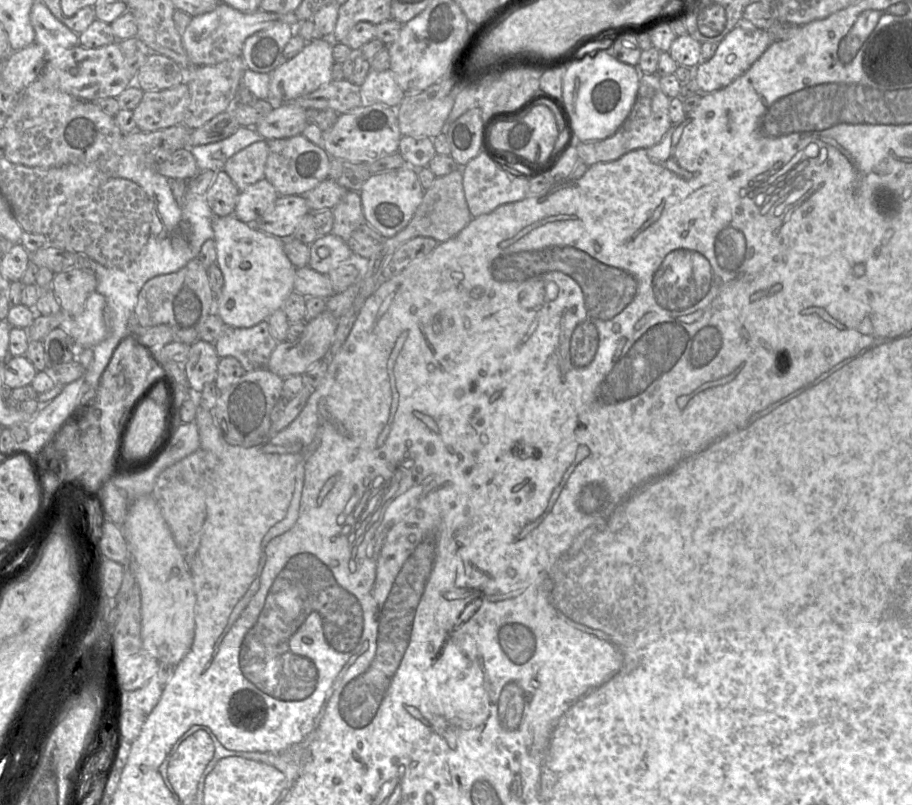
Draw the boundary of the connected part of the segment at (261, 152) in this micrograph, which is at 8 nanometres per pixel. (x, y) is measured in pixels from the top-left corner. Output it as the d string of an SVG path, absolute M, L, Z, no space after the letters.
M263 139L230 157L224 165L223 171L241 191L265 177L267 158L268 142Z

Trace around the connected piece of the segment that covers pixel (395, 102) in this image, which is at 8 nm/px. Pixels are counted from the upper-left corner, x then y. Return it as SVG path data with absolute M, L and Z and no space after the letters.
M370 70L360 91L366 102L385 104L391 108L396 108L406 95L390 70Z

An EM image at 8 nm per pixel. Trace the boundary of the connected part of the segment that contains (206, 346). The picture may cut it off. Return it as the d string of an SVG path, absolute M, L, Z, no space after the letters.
M199 339L191 345L186 375L194 390L202 392L206 384L215 382L219 360L213 344Z

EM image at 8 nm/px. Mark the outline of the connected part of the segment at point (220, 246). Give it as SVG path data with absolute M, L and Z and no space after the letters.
M235 215L215 216L212 221L213 240L216 245L216 263L224 277L224 286L219 296L215 296L215 313L227 326L251 328L267 318L276 310L282 309L285 300L294 292L296 267L287 257L283 240L269 235L253 224L246 224Z

